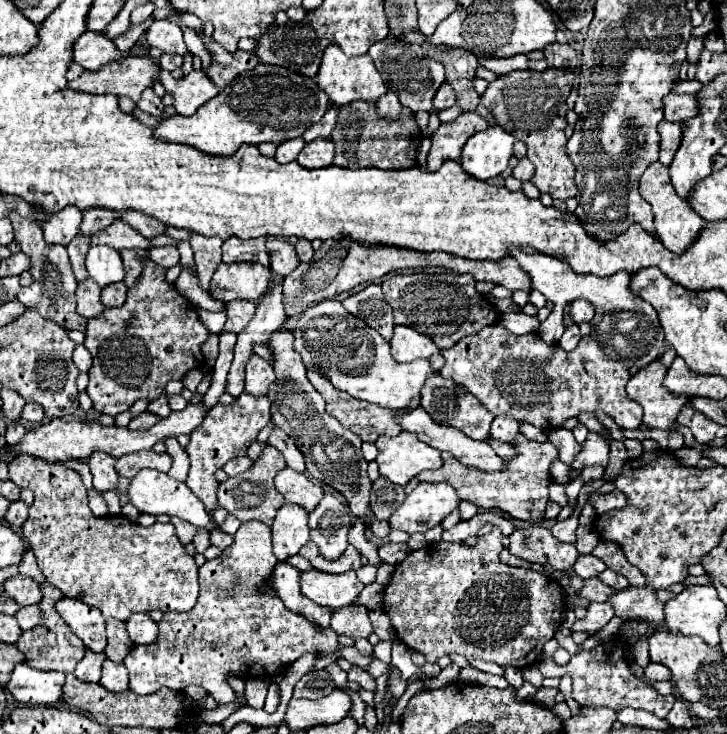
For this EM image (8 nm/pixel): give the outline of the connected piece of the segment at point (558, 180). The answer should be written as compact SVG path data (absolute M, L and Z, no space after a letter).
M548 67L546 71L510 71L506 75L498 75L488 83L488 89L482 95L482 103L494 115L496 123L526 143L526 157L536 167L532 183L540 189L540 193L548 193L552 199L570 199L576 195L574 165L566 155L564 135L568 111L566 97L572 87L574 73L570 69Z

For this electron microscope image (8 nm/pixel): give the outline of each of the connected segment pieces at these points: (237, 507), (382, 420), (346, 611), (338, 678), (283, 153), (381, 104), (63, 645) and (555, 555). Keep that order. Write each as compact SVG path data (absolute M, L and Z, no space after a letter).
M266 445L262 455L254 461L254 465L242 473L242 475L236 475L236 477L228 477L224 483L220 483L218 487L218 501L220 505L230 513L234 515L236 519L240 519L242 523L248 523L248 521L260 521L260 523L266 523L266 525L272 525L274 517L276 517L276 511L284 505L284 497L280 495L280 491L274 487L274 475L284 469L286 463L284 463L284 455L272 447L272 445Z
M308 371L308 379L314 389L318 389L318 393L326 399L328 413L334 415L346 429L350 429L362 441L374 443L380 435L394 437L402 431L394 417L396 411L364 403L360 399L352 399L350 395L336 391L336 387L332 387L332 383L328 383L328 379L320 373Z
M364 605L336 609L330 621L330 629L346 637L370 637L372 623L368 617L368 609Z
M330 663L328 667L326 667L326 671L332 675L332 679L334 679L334 683L336 683L336 687L342 687L342 689L350 689L350 681L348 681L348 675L346 675L346 671L342 671L336 663Z
M290 139L290 141L284 141L284 143L278 145L274 159L276 159L278 163L290 163L290 161L296 161L296 157L298 157L298 153L302 151L304 145L306 145L304 139Z
M392 91L384 93L384 95L376 101L376 107L378 107L378 111L380 111L384 117L388 117L388 119L396 119L396 115L400 115L400 111L404 109L404 107L400 105L398 97L396 97Z
M46 583L40 585L42 589L42 599L38 603L40 611L44 611L44 623L40 623L40 627L36 627L36 631L24 631L22 637L18 639L16 647L26 655L26 665L32 669L42 669L42 671L62 671L62 673L72 673L76 663L84 657L86 647L84 643L80 643L80 639L76 639L76 635L72 635L72 631L68 631L68 627L64 627L64 619L60 619L60 615L56 615L56 603L58 599L62 599L62 591L56 587L50 587Z
M540 525L516 527L508 539L510 539L508 551L512 555L528 563L540 563L544 567L560 571L570 571L580 555L574 545L558 541L550 533L550 529Z

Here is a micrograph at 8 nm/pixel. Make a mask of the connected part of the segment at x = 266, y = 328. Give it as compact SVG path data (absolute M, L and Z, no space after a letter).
M276 283L264 299L258 303L256 315L250 321L250 325L238 333L236 349L234 349L234 361L228 373L228 383L226 383L226 393L238 397L244 389L244 367L248 359L252 357L252 347L258 343L268 343L272 333L284 323L286 313L282 307L282 283Z

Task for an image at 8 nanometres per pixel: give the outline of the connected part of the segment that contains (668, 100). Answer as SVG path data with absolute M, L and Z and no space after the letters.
M670 93L662 99L664 103L664 119L666 121L684 121L696 115L696 99L692 95L676 95Z

